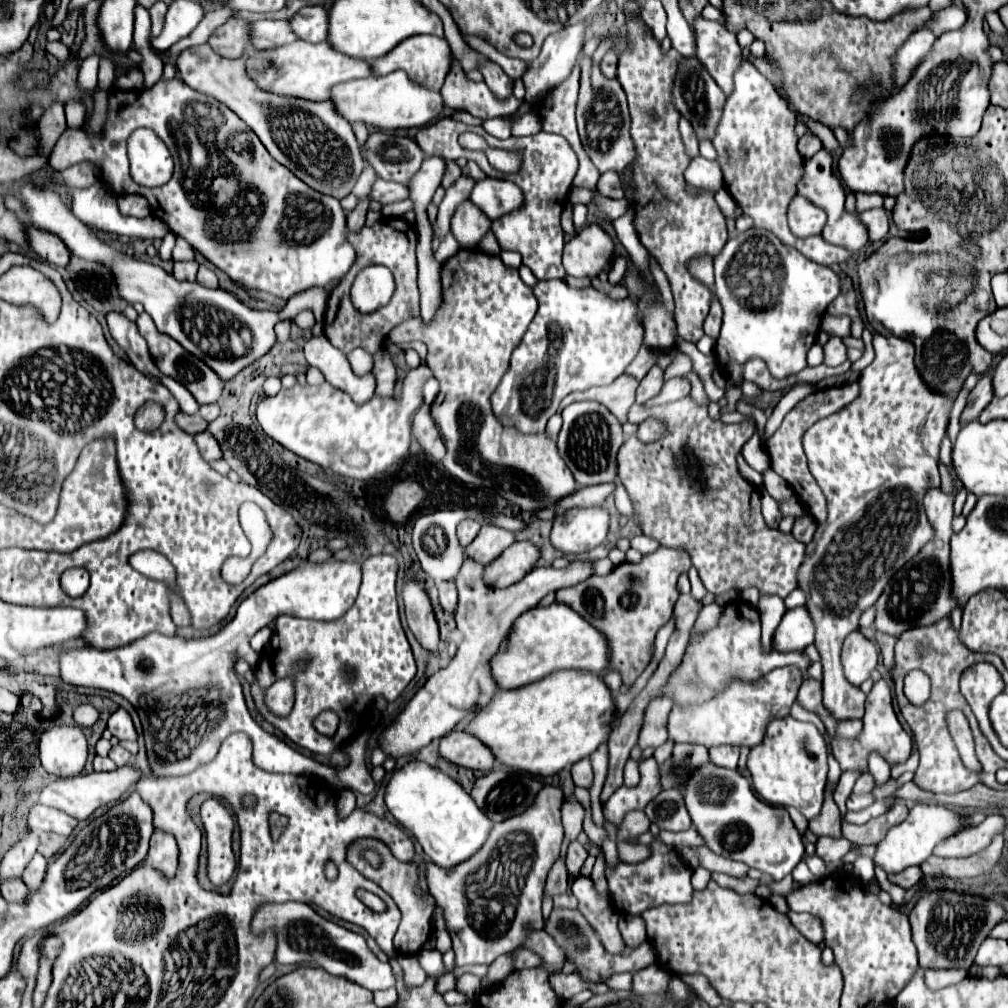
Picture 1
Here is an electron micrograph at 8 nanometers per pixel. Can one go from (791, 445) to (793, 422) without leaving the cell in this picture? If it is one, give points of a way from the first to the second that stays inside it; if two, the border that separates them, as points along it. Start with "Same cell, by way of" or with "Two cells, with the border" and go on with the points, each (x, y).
Same cell, by way of (795, 434)

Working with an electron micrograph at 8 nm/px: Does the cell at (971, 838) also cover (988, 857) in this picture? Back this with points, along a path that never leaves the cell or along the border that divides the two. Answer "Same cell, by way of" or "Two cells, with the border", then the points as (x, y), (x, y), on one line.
Two cells, with the border (934, 855), (955, 858), (969, 857), (986, 848), (997, 834), (1002, 835)

